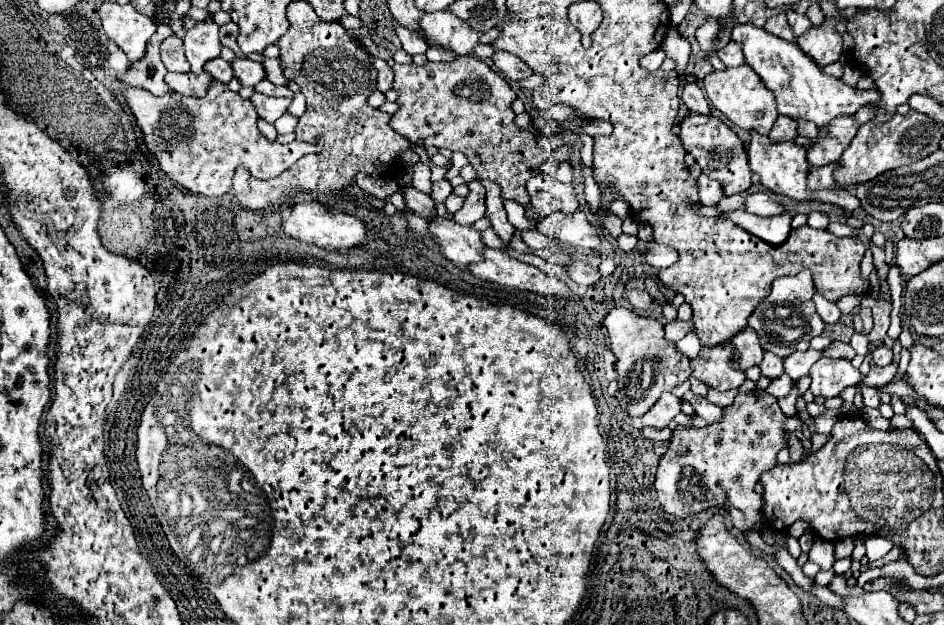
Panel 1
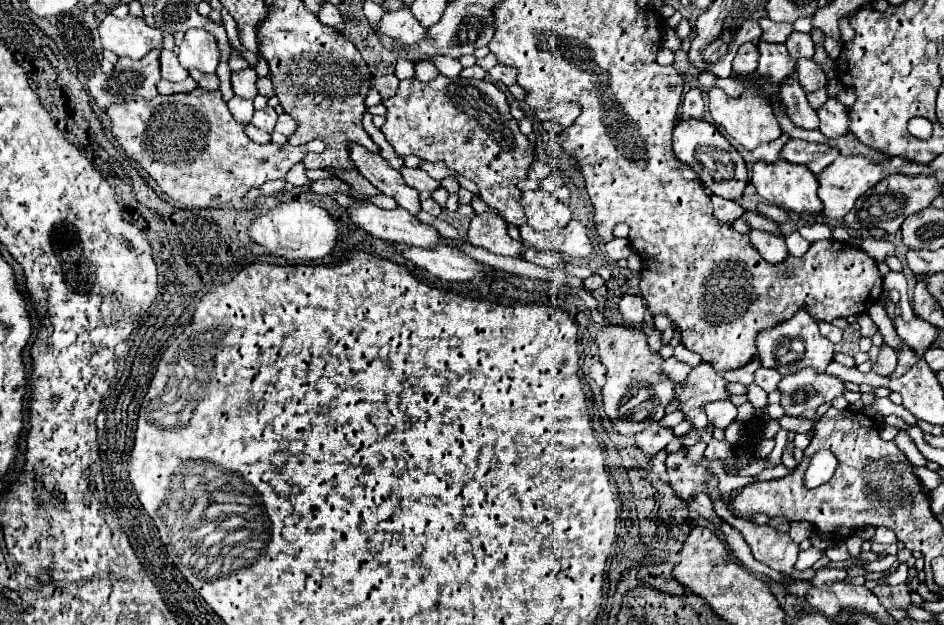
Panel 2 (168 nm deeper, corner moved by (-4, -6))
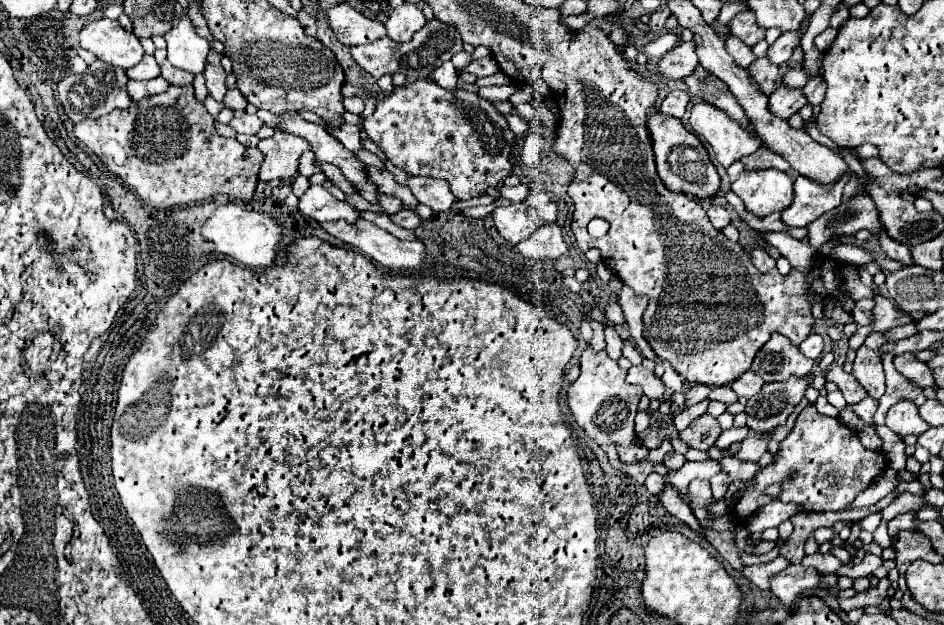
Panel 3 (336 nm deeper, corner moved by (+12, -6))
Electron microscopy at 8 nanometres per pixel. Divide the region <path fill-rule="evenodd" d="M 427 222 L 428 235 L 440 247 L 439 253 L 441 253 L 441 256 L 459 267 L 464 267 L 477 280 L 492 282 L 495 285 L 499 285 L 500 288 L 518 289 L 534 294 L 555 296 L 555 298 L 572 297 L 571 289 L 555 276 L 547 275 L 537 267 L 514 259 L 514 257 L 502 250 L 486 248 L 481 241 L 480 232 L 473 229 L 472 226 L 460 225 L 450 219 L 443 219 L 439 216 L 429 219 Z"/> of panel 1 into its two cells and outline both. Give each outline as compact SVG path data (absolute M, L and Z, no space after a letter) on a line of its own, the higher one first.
M435 216L427 220L428 235L440 247L441 256L459 267L479 262L486 247L481 234L472 226L460 225L450 219Z
M485 248L481 250L481 258L479 262L472 262L464 267L477 280L492 282L500 288L518 289L555 298L572 297L571 289L563 281L514 259L502 250Z

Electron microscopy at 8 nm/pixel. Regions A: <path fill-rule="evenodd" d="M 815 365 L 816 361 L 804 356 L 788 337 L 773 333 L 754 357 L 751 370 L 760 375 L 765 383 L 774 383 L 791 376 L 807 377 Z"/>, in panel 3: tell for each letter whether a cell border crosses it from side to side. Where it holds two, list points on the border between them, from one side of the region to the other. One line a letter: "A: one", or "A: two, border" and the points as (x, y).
A: one

